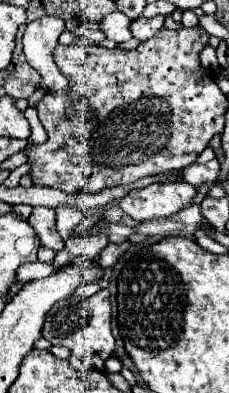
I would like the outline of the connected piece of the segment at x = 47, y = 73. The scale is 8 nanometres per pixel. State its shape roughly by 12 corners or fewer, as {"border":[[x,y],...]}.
{"border":[[64,20],[26,24],[24,56],[48,92],[68,90],[52,58]]}

